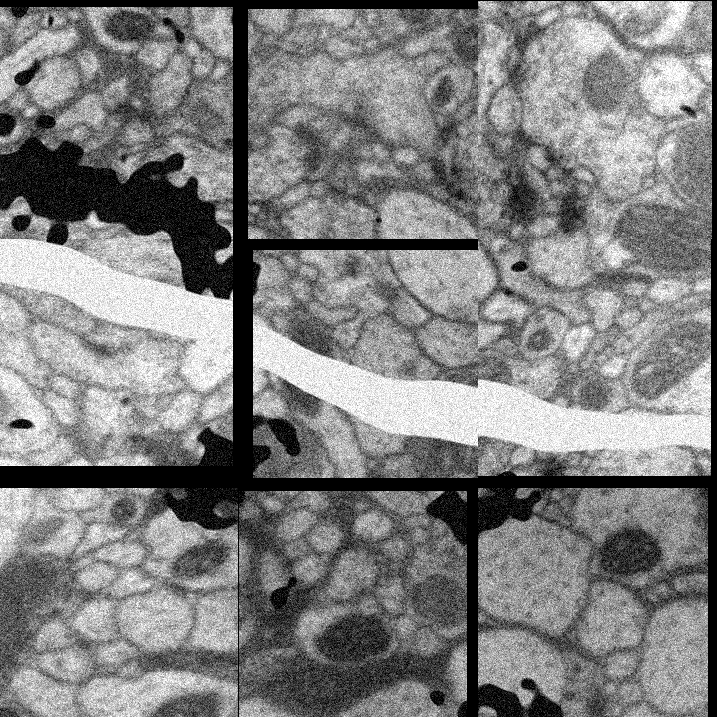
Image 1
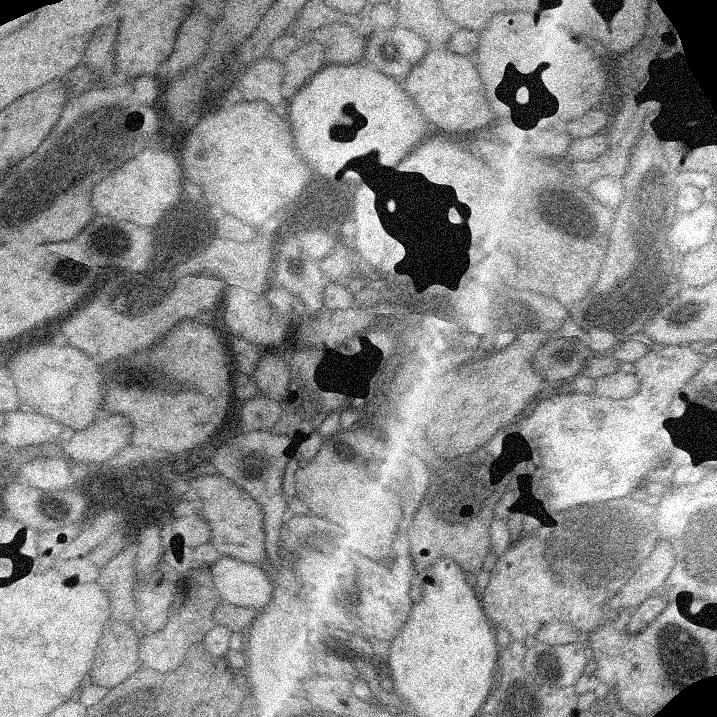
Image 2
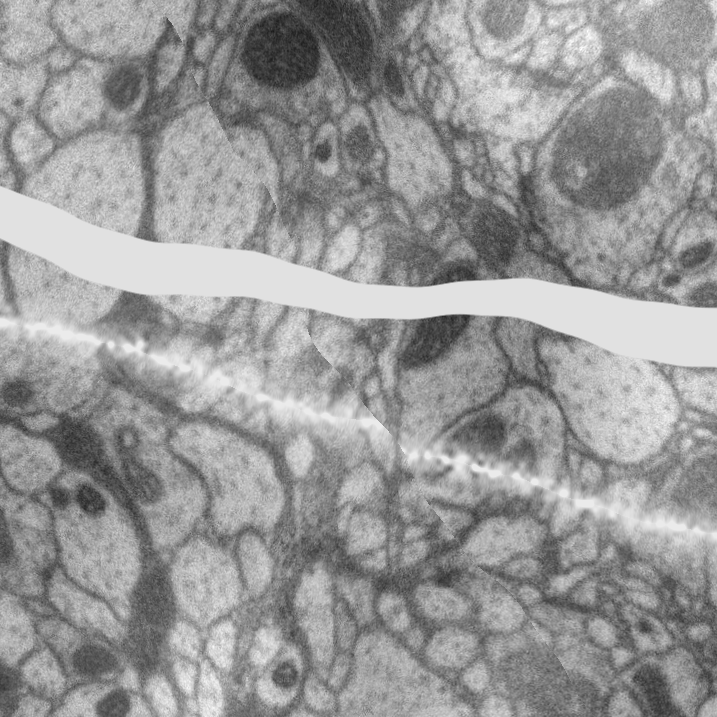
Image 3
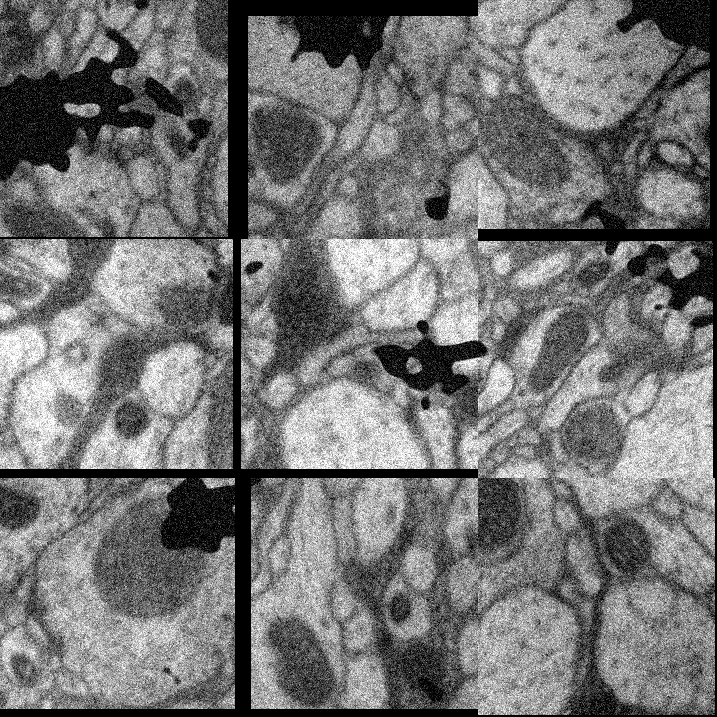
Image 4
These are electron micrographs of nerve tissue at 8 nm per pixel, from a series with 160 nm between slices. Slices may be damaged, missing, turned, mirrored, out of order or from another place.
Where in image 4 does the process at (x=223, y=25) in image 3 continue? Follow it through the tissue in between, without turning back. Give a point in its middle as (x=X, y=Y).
(x=541, y=559)

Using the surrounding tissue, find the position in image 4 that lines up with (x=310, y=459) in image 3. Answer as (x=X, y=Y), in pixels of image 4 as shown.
(x=411, y=172)

